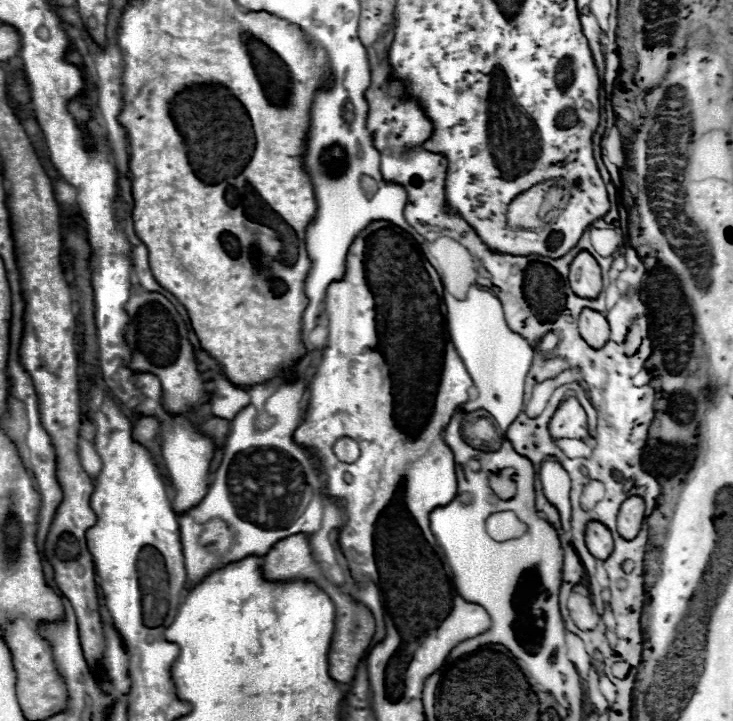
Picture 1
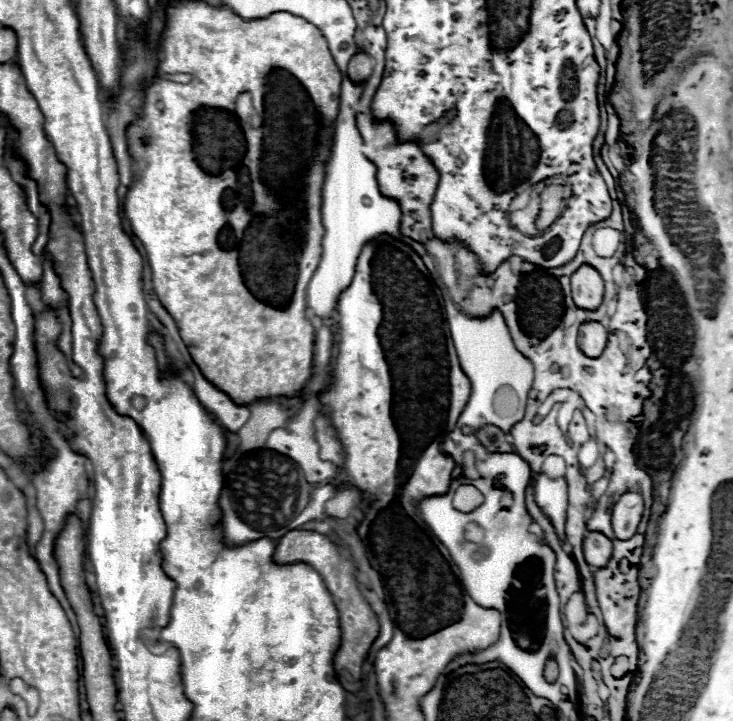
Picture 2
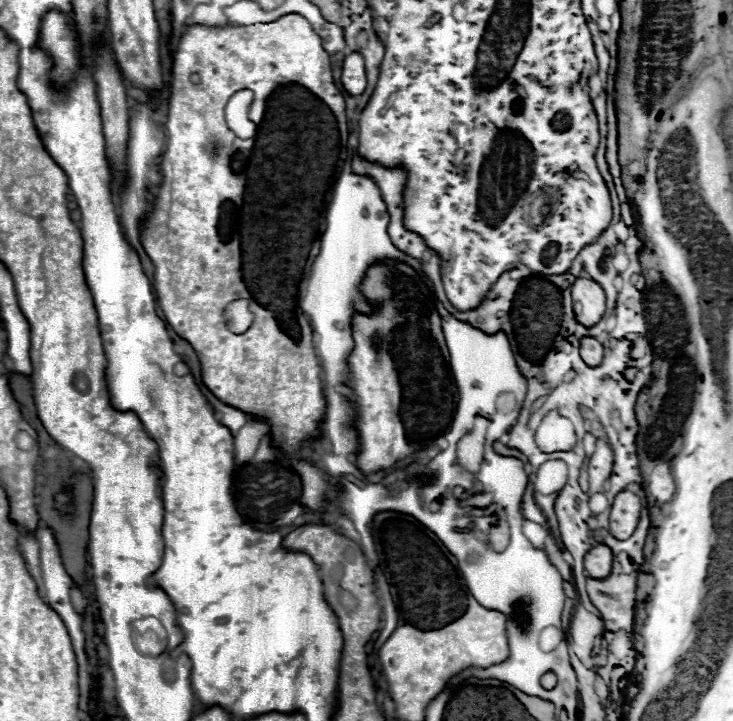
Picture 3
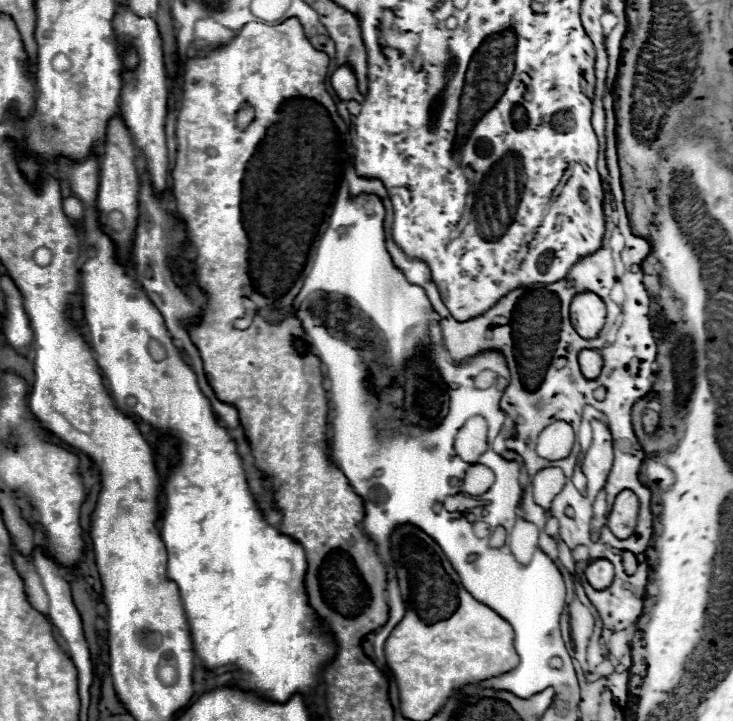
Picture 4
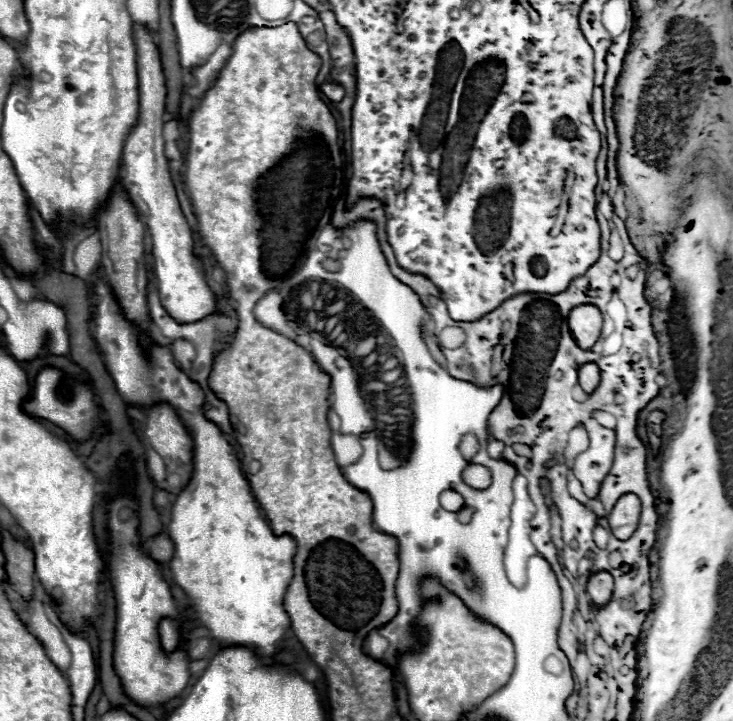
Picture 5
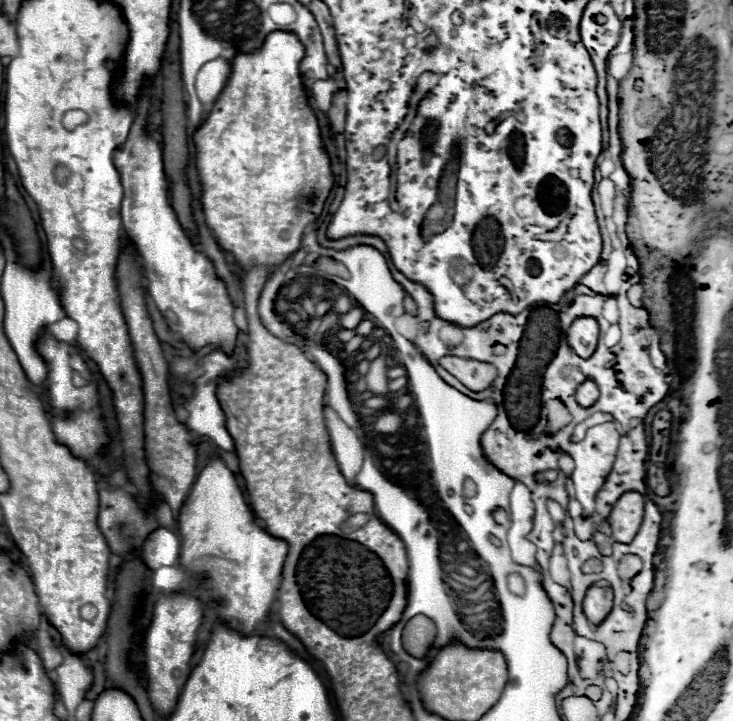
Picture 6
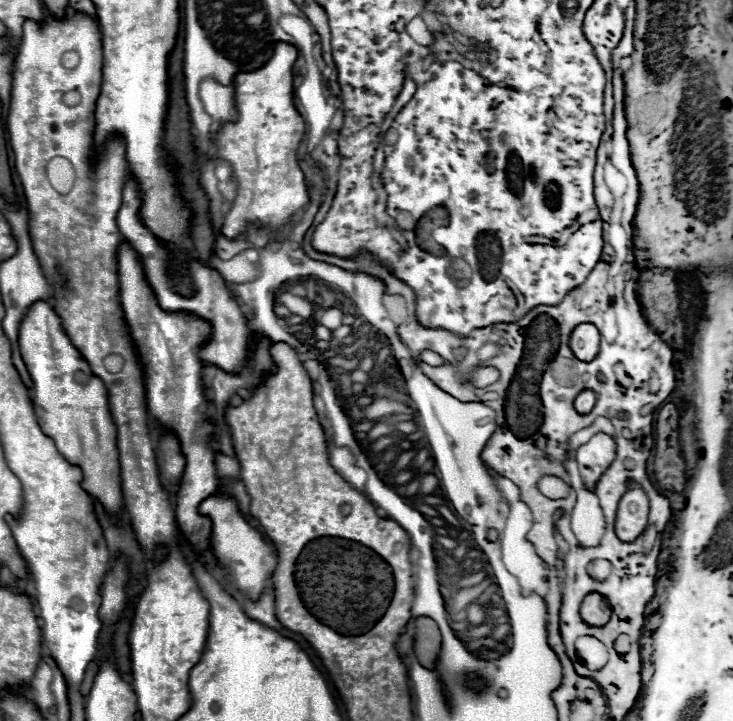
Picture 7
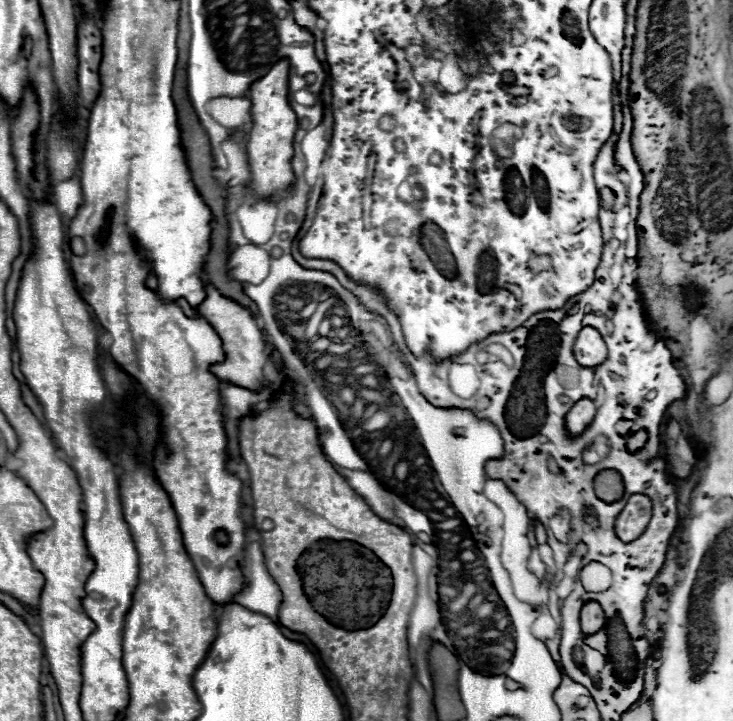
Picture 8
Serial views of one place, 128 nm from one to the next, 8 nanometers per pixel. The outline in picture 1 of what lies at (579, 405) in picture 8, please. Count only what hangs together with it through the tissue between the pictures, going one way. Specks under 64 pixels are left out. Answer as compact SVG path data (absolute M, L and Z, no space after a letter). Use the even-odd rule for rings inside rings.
M584 308L584 312L578 316L578 332L592 348L602 348L608 342L610 326L604 314L592 308Z

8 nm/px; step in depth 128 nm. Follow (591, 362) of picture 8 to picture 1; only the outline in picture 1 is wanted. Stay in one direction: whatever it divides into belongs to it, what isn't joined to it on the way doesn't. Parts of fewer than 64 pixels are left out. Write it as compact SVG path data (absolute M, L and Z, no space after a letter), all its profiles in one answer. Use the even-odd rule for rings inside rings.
M580 252L572 264L570 264L570 274L568 274L570 288L580 296L580 298L596 298L602 292L602 274L600 266L594 260L592 254Z

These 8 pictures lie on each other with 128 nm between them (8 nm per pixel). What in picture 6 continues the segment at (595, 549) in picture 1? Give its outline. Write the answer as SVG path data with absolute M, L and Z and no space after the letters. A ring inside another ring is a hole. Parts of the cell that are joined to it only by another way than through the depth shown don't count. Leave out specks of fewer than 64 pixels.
M592 586L586 592L584 598L584 614L592 624L600 624L612 610L612 600L614 600L614 592L610 586Z

